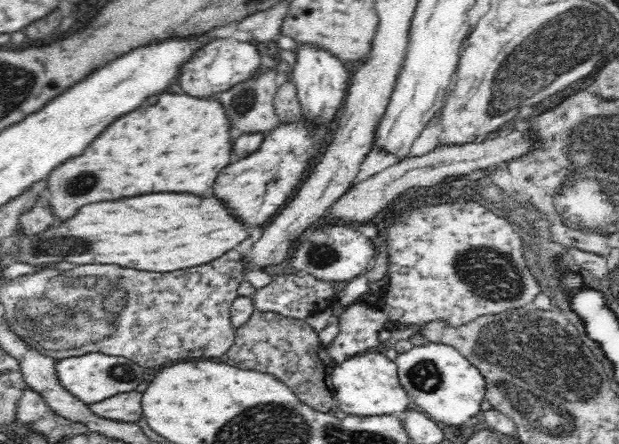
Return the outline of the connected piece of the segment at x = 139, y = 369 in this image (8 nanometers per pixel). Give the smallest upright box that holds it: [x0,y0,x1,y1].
[55,352,145,404]

